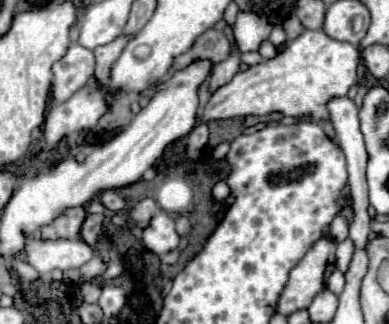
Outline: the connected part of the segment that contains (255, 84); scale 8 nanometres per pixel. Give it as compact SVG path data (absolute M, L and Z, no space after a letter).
M306 29L294 41L288 41L274 59L262 61L236 73L226 87L220 87L210 97L200 119L206 123L212 119L232 119L248 115L262 117L272 111L278 111L286 117L300 117L300 103L306 103L302 105L302 113L310 115L312 119L322 123L324 129L328 129L332 125L326 105L330 99L344 97L350 91L350 87L356 83L358 63L358 47L330 39L324 31Z

